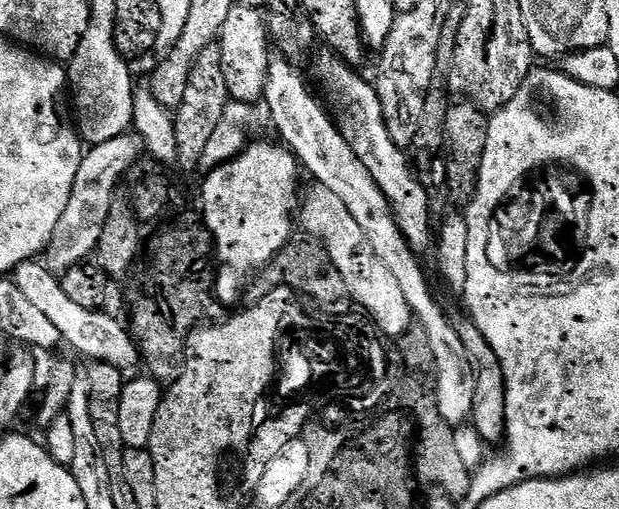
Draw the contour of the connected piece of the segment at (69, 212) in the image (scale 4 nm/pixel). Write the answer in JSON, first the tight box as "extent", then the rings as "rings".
{"extent":[47,133,145,273],"rings":[[[126,133],[111,141],[94,143],[82,154],[79,173],[75,173],[75,185],[67,201],[67,209],[63,209],[63,217],[59,217],[59,225],[55,225],[55,233],[47,248],[47,266],[50,271],[64,273],[77,263],[84,263],[96,252],[99,237],[103,237],[103,227],[107,225],[111,202],[109,194],[145,154],[145,142],[136,133]]]}

